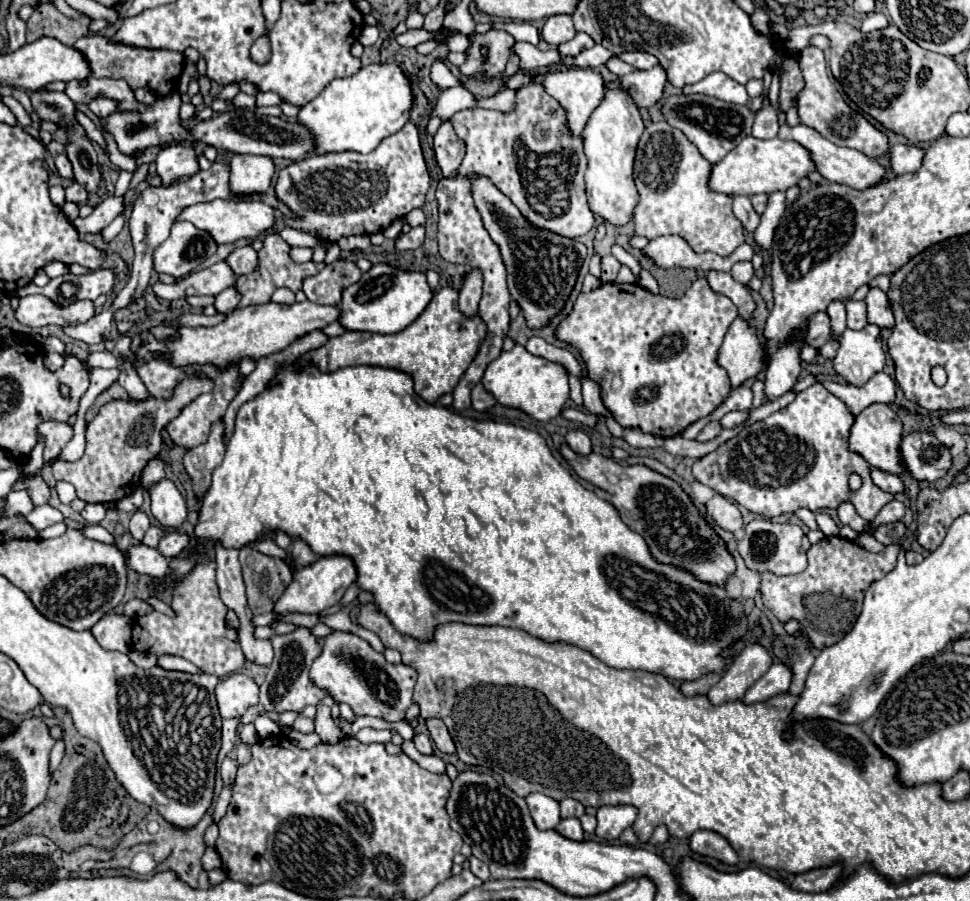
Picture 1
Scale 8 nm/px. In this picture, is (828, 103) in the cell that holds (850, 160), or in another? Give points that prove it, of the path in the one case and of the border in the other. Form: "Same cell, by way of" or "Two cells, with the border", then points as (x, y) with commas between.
Two cells, with the border (819, 132), (826, 140), (830, 140), (830, 142), (838, 146), (853, 148), (869, 156)

